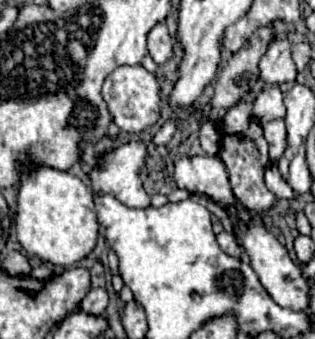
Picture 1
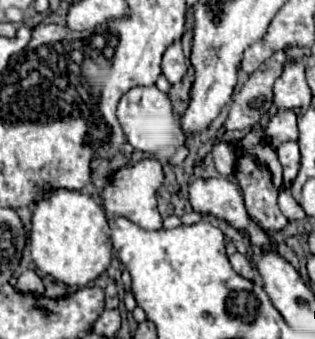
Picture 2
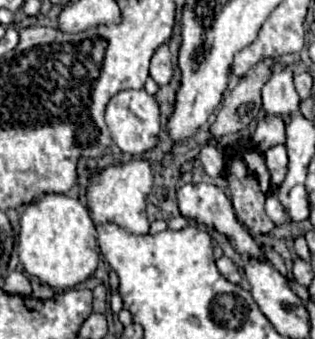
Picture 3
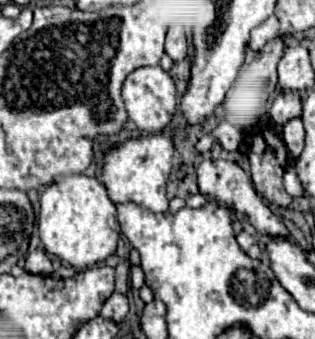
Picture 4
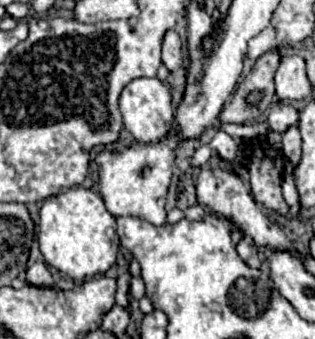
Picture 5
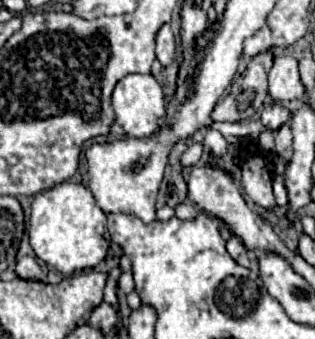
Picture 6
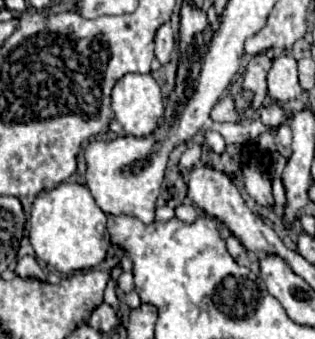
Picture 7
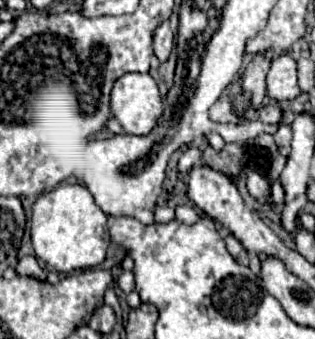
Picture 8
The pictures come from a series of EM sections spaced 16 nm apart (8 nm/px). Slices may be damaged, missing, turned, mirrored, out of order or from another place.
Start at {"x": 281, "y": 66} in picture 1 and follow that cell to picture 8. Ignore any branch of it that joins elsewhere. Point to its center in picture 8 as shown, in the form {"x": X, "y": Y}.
{"x": 283, "y": 85}

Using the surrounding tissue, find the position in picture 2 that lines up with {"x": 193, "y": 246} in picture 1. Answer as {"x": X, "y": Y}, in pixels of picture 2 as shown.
{"x": 206, "y": 268}

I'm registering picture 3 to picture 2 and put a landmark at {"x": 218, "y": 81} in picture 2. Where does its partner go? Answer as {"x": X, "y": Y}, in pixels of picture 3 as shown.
{"x": 207, "y": 85}

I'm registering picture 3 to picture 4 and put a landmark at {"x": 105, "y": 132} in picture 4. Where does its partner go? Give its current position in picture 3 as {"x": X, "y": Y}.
{"x": 87, "y": 153}

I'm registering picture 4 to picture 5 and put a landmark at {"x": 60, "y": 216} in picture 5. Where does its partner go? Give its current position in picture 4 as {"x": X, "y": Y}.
{"x": 61, "y": 203}

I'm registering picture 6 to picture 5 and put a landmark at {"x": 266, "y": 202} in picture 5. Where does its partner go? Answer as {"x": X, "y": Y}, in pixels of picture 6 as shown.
{"x": 257, "y": 201}

